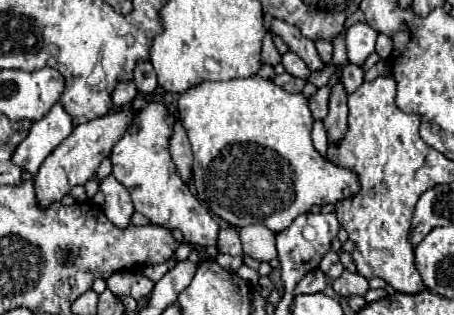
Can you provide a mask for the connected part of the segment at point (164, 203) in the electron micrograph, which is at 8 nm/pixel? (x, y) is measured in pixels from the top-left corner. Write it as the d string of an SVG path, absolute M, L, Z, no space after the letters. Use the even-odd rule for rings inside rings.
M147 103L135 113L123 137L111 151L113 177L129 191L135 211L143 213L153 225L181 229L185 241L197 245L215 245L219 225L213 221L205 203L201 203L177 173L169 155L169 137L173 133L173 115L163 103Z

